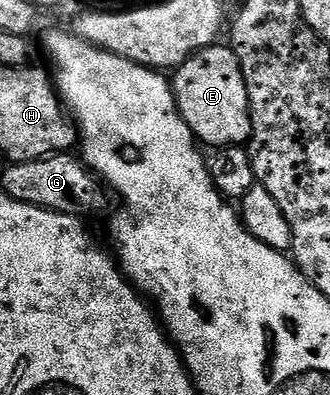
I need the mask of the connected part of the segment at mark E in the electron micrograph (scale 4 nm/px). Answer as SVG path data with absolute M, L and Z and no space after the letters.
M230 45L207 46L185 59L174 71L173 85L185 124L189 124L204 147L222 148L250 143L251 101L243 69Z

